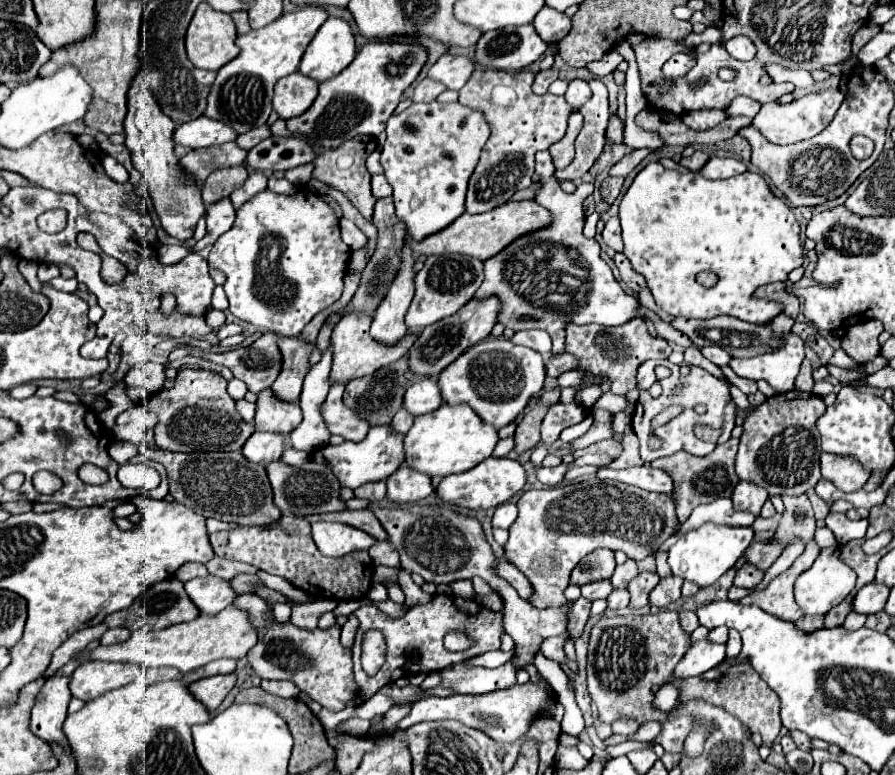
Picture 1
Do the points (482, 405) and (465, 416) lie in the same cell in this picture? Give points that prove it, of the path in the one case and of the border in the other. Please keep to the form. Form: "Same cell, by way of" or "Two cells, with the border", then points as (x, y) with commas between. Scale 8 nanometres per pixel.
Two cells, with the border (444, 404), (460, 405), (461, 403), (466, 403), (473, 408), (473, 411), (483, 421), (490, 423), (497, 429)

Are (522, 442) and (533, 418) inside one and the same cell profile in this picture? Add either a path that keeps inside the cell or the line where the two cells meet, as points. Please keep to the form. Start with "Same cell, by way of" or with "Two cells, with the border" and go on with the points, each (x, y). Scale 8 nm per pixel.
Same cell, by way of (528, 431)

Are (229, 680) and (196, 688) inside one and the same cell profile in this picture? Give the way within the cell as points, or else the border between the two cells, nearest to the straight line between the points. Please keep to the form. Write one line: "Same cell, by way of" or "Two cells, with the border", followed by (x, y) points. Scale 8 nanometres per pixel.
Same cell, by way of (214, 689)

